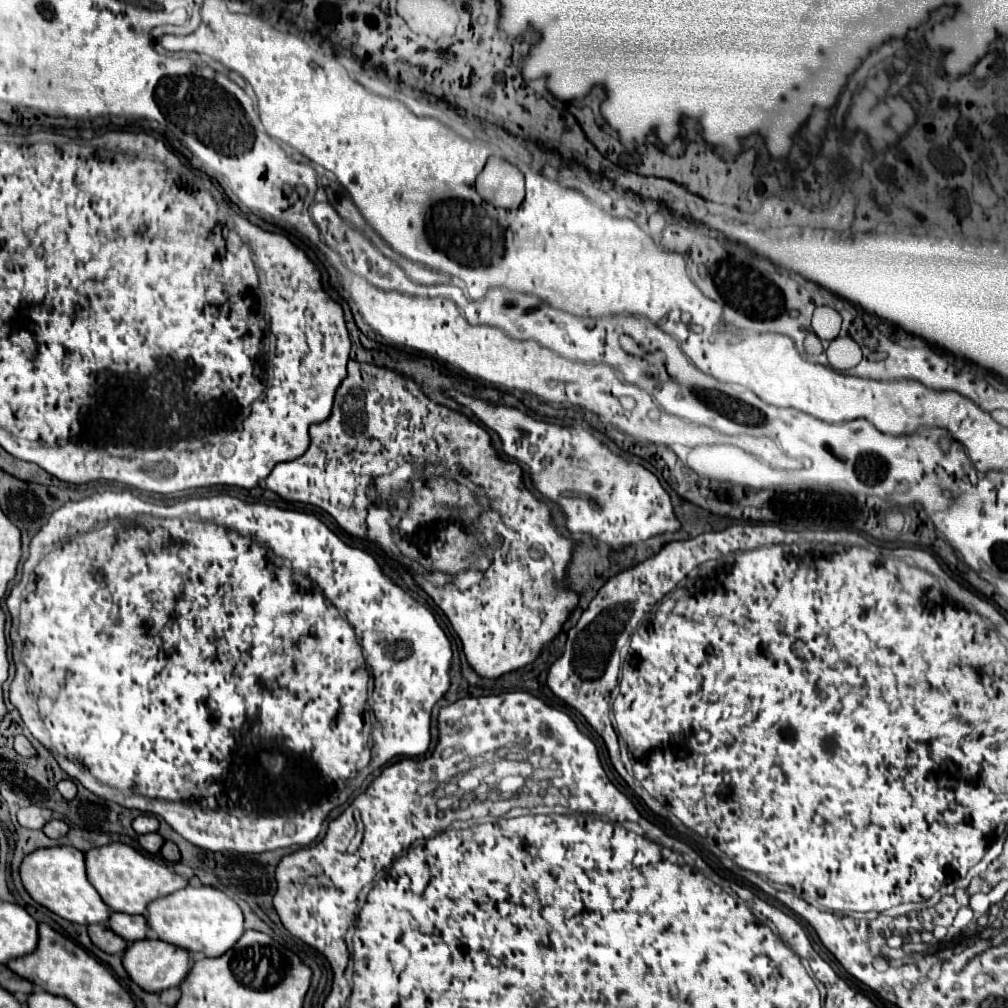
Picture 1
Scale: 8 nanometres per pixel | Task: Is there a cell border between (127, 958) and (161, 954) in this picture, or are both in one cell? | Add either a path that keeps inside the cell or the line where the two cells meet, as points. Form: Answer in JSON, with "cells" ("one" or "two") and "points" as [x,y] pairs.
{"cells":"one","points":[[144,951]]}

